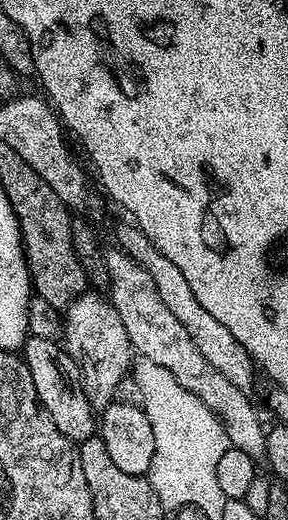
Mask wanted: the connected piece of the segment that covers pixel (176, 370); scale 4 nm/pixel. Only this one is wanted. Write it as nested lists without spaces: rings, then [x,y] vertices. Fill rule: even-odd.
[[[113,247],[105,253],[105,270],[109,276],[107,296],[110,303],[119,311],[119,319],[123,319],[123,327],[127,327],[127,335],[134,350],[146,356],[151,363],[158,364],[171,371],[171,374],[192,395],[198,396],[207,407],[215,413],[229,436],[229,444],[239,451],[247,451],[254,459],[264,458],[266,426],[261,426],[257,418],[257,409],[249,402],[249,395],[244,389],[237,389],[231,379],[219,375],[207,359],[199,352],[199,347],[191,343],[191,335],[183,328],[183,323],[171,315],[167,303],[159,299],[159,291],[155,279],[135,263],[129,254],[120,248]]]

